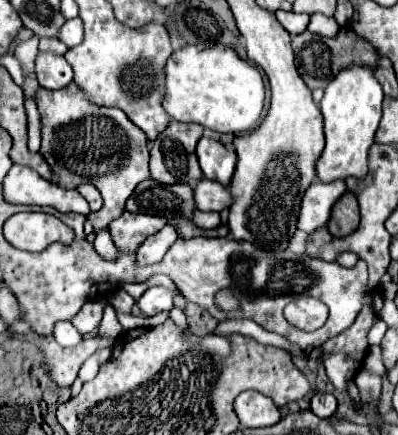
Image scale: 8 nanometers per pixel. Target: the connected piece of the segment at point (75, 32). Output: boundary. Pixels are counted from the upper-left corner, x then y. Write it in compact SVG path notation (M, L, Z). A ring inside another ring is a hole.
M70 19L66 21L64 27L60 27L60 35L58 39L64 43L64 45L78 45L83 40L84 30L81 19Z

